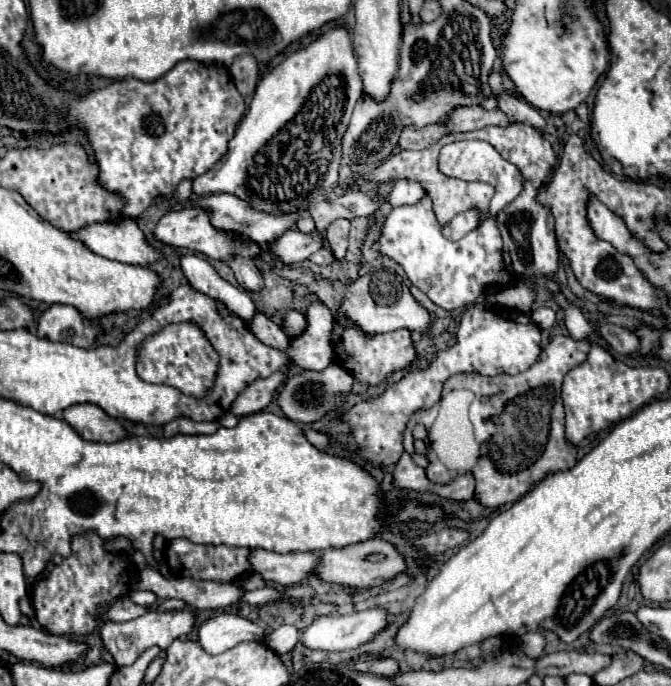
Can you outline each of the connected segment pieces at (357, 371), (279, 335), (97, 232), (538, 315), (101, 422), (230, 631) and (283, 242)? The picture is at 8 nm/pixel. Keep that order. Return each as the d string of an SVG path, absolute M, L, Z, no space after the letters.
M334 326L334 362L340 364L344 370L348 370L354 378L358 378L362 384L378 384L386 376L390 376L394 370L406 368L416 360L416 352L412 346L410 330L394 330L388 334L374 334L374 336L364 336L362 330L354 326Z
M256 314L256 316L252 318L250 330L256 334L256 338L258 338L260 342L264 342L266 346L272 346L272 348L276 348L276 350L284 350L284 348L288 348L288 344L290 344L290 338L284 336L282 328L280 328L278 324L274 324L274 322L272 322L268 316L264 316L264 314Z
M120 220L116 224L96 222L92 226L82 226L80 230L72 230L68 234L80 240L94 254L104 256L108 260L148 266L160 258L144 242L144 234L134 220Z
M538 308L538 310L534 310L534 312L530 314L530 318L532 318L542 330L548 330L548 328L554 326L556 314L554 314L550 308Z
M76 404L62 412L64 420L90 442L116 442L126 438L126 430L110 418L100 406L94 404Z
M222 612L198 624L198 642L208 654L220 654L244 640L264 642L264 630L254 622Z
M296 228L286 230L282 236L268 244L268 252L276 258L276 262L286 266L308 260L310 254L314 254L318 248L322 248L322 242L316 232L302 234Z

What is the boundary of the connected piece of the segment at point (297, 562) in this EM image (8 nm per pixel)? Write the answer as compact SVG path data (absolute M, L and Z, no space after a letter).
M250 550L252 572L262 576L268 582L278 586L294 586L300 580L308 578L316 566L316 554L312 552L268 552L268 550Z

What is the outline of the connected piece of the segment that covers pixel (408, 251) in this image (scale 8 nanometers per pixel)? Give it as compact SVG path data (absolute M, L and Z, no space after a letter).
M422 198L410 206L394 208L382 226L382 236L374 248L382 256L396 260L406 270L412 284L444 310L464 308L492 288L508 286L514 280L514 272L502 250L502 238L494 218L488 218L488 228L476 228L464 238L452 242L444 238L442 226L434 216L432 202L428 198Z

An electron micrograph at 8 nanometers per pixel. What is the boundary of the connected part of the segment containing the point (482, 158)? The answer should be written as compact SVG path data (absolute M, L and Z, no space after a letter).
M462 140L462 142L450 142L446 146L442 146L440 150L440 172L452 178L460 178L460 180L468 180L468 182L486 182L490 186L496 188L496 194L490 200L488 206L488 214L494 216L498 214L506 204L510 204L522 190L522 174L520 170L510 164L508 160L504 160L496 148L492 148L488 142L482 140Z

